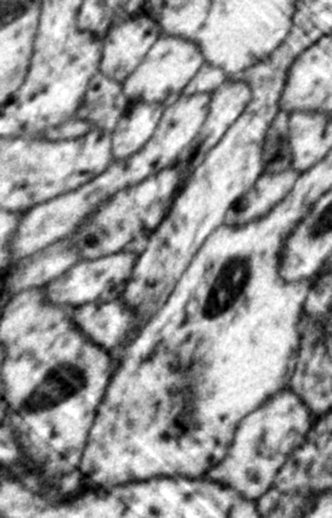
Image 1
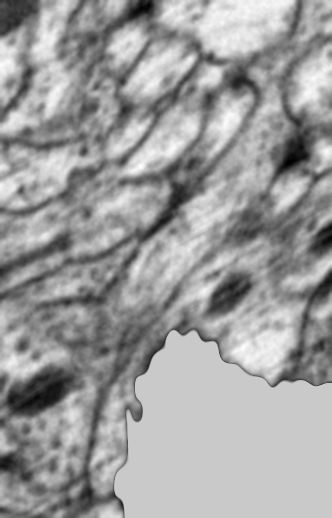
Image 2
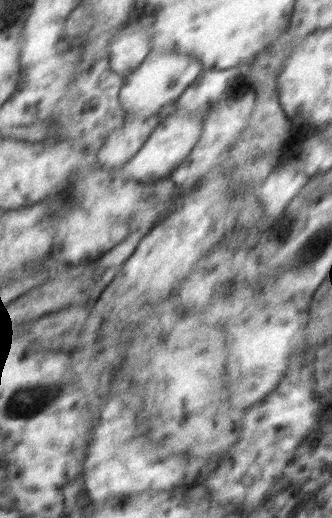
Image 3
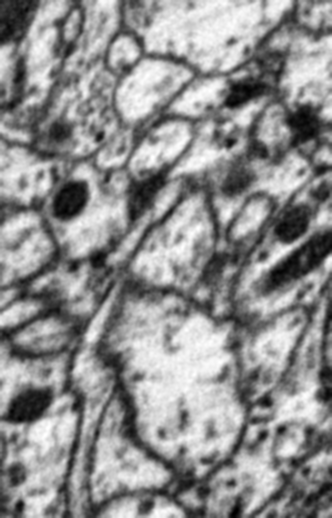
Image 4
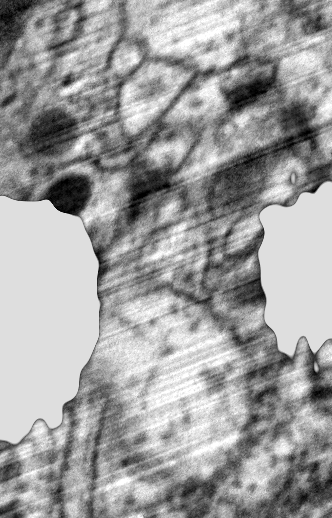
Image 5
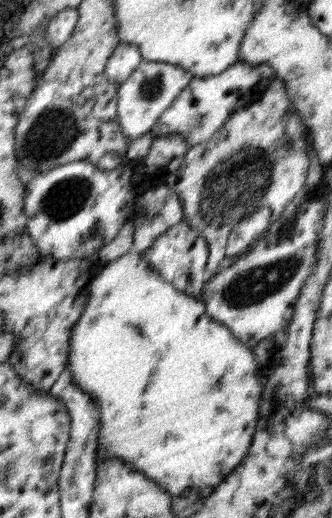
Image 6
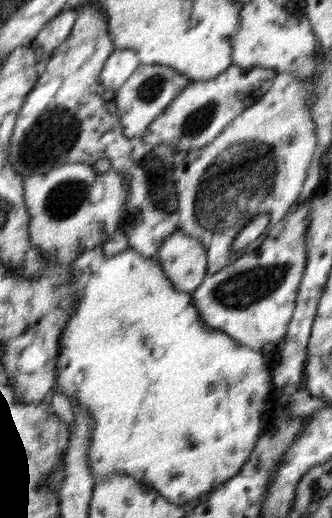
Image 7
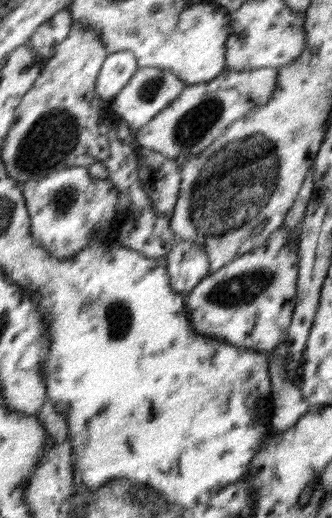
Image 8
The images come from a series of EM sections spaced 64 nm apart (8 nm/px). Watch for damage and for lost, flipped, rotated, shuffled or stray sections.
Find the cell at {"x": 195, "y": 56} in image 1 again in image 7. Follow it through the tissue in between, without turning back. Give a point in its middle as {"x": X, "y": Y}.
{"x": 151, "y": 90}

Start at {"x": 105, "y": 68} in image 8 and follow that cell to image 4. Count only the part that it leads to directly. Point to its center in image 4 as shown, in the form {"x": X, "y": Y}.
{"x": 126, "y": 49}

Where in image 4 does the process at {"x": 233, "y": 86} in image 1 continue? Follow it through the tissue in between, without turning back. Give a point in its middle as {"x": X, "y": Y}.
{"x": 222, "y": 158}

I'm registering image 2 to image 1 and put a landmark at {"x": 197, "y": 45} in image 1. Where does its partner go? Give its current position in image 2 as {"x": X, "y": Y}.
{"x": 195, "y": 37}

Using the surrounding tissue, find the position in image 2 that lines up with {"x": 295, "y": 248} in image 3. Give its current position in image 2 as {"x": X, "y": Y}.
{"x": 299, "y": 249}

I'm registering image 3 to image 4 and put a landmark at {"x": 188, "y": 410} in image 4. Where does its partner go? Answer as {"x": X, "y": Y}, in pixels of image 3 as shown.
{"x": 191, "y": 410}

